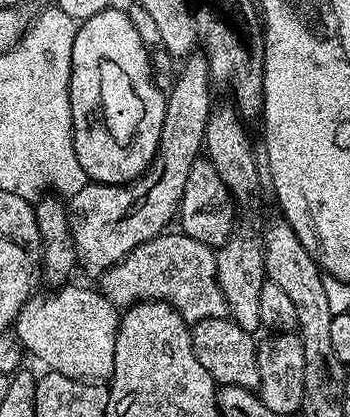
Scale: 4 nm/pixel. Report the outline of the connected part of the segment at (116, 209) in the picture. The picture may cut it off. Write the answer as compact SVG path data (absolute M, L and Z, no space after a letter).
M195 52L182 63L183 71L179 79L171 86L171 94L166 95L165 120L161 124L159 147L155 159L148 164L147 170L140 178L135 178L124 186L110 186L107 182L88 181L77 193L70 195L67 202L67 215L71 225L71 235L75 245L75 257L80 267L84 266L89 273L101 276L110 266L115 266L122 258L129 256L133 248L145 244L151 238L168 229L171 217L176 217L179 201L185 192L185 180L189 180L189 168L201 157L207 136L207 121L213 109L211 102L211 66L202 53Z

